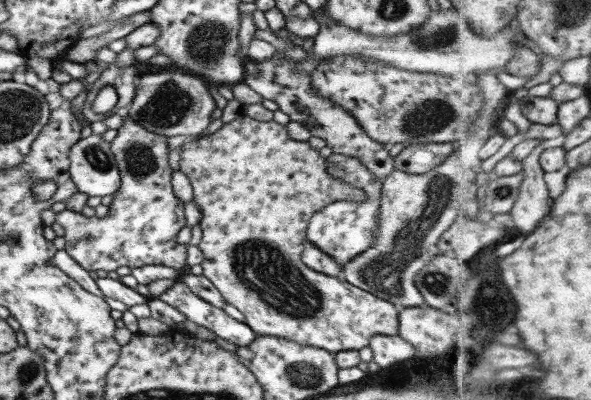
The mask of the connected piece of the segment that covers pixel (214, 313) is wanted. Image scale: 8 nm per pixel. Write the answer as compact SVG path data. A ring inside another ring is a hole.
M176 281L171 288L157 298L182 312L188 321L209 329L217 337L226 339L230 343L242 347L252 344L257 338L257 333L246 325L246 322L232 319L222 308L214 307L211 303L198 297L190 286L182 281Z

